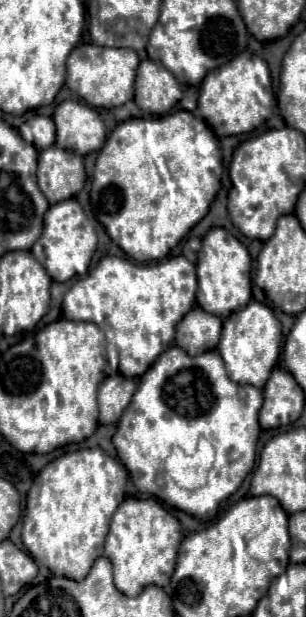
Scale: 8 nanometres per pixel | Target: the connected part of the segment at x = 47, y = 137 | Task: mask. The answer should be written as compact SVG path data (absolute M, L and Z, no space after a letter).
M35 114L24 122L18 131L24 141L38 149L54 145L54 121L52 117Z

